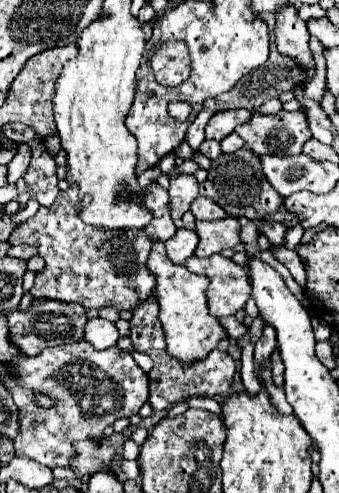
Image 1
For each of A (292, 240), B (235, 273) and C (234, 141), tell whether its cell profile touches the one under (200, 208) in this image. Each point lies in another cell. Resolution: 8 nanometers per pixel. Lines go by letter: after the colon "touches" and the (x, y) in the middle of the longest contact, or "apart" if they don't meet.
A: apart
B: apart
C: apart

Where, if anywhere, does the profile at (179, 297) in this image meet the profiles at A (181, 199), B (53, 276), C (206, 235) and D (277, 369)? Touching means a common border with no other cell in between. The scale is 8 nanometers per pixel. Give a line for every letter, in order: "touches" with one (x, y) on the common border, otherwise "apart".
A: apart
B: touches (148, 258)
C: apart
D: apart

